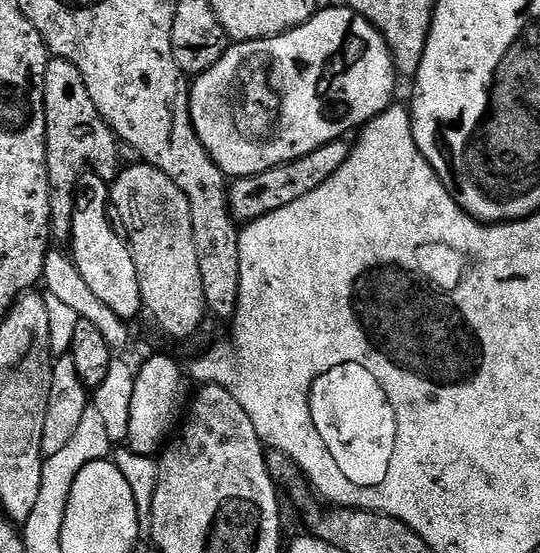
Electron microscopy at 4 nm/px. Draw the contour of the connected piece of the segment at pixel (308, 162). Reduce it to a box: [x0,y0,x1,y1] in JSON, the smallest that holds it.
[229,138,352,224]

